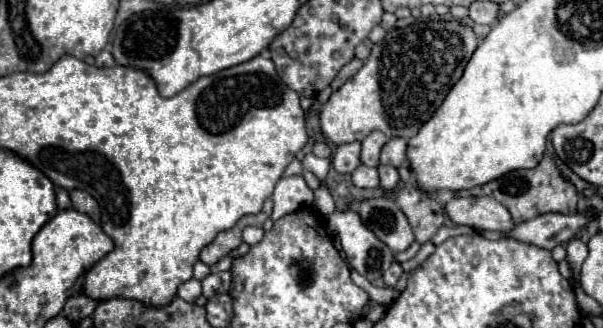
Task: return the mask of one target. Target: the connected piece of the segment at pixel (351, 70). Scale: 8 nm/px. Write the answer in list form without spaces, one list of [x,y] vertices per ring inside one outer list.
[[[353,59],[353,61],[349,61],[341,71],[339,71],[339,79],[341,79],[341,83],[345,83],[351,75],[355,75],[359,69],[361,69],[361,65],[363,65],[363,61],[359,61],[359,59]]]

